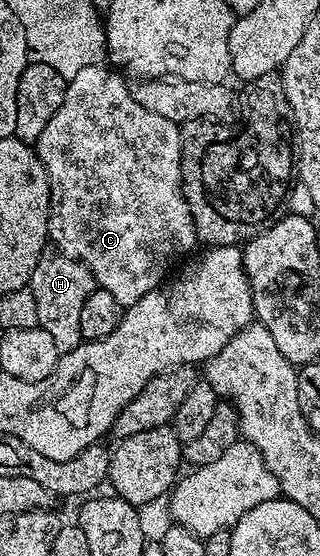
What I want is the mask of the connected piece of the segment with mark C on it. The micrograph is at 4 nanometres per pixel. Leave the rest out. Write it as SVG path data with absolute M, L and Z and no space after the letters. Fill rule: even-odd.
M105 65L79 69L79 73L75 73L75 77L66 82L63 105L59 105L59 109L55 109L55 117L47 121L47 129L43 129L43 133L37 139L35 150L37 160L41 162L43 169L47 169L49 178L49 239L52 246L68 259L76 259L82 263L92 273L96 286L111 293L111 297L115 297L115 301L119 301L123 309L135 305L135 301L139 301L143 293L151 293L151 289L162 286L163 280L174 270L173 262L181 258L184 260L190 254L188 251L193 246L198 246L195 221L191 217L191 209L181 188L180 126L167 121L167 117L159 117L159 113L151 113L151 109L143 109L143 105L135 101L130 84L125 84L115 72L108 71Z

